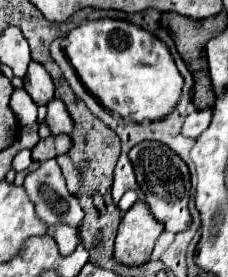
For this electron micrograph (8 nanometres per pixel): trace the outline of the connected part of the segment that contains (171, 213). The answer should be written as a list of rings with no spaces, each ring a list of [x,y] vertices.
[[[141,142],[129,150],[129,160],[135,168],[137,184],[141,186],[145,194],[145,202],[151,210],[151,214],[165,226],[167,232],[183,232],[191,224],[189,214],[189,168],[187,164],[165,144],[161,142]]]

